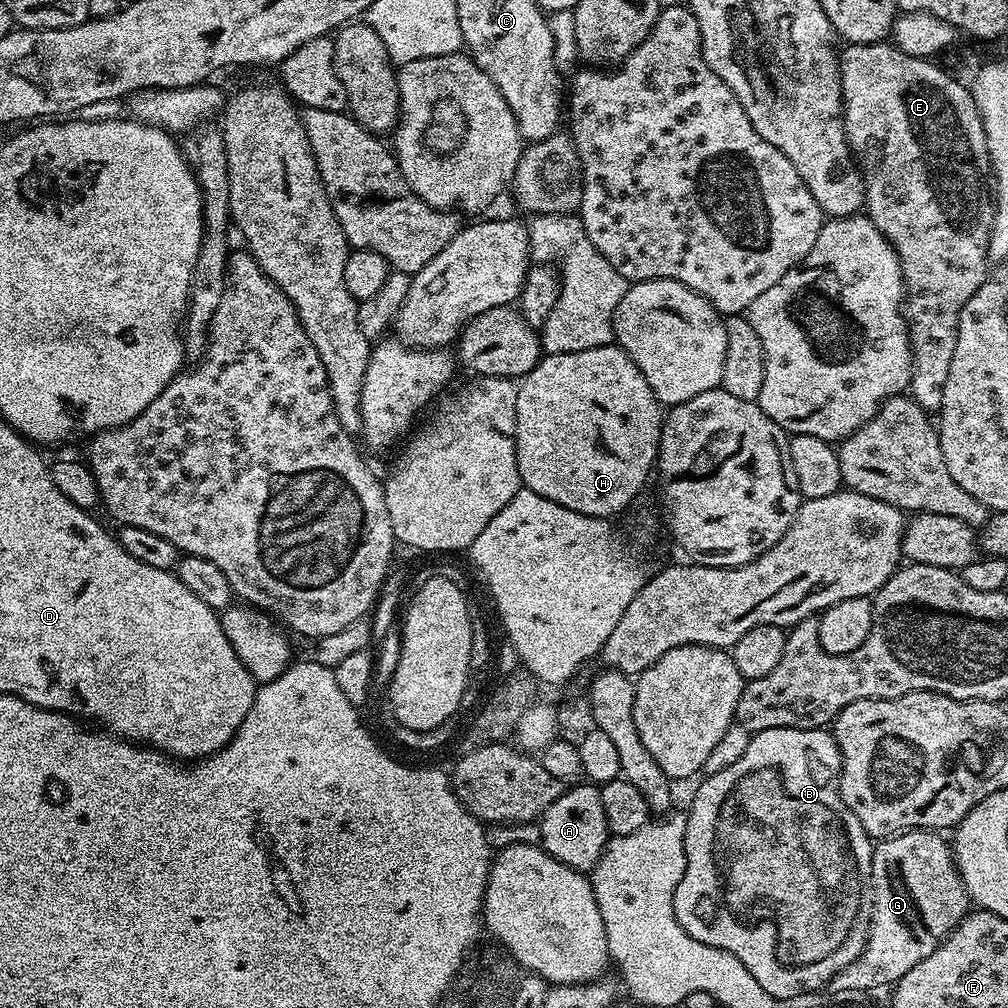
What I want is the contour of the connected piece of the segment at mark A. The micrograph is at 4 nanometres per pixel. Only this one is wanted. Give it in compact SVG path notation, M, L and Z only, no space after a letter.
M591 782L580 783L565 787L564 793L544 811L544 815L538 821L538 840L558 862L588 874L600 861L610 833L606 814L602 810L599 787Z

